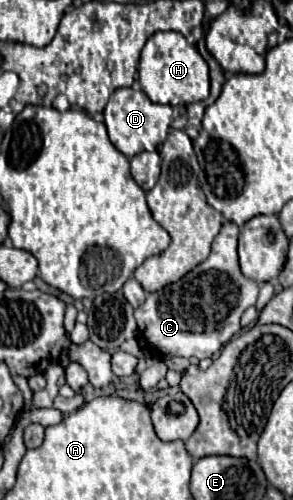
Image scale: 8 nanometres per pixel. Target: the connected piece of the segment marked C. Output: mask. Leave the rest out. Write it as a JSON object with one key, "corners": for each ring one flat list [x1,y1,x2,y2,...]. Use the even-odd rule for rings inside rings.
{"corners":[[223,224,205,262,201,262,187,276,175,284,169,284,161,292,147,294,145,304,135,310,139,332,159,358,211,358,241,330,239,318,249,306,255,306,259,286,255,280,245,278,239,270,237,236,239,230,235,224]]}

